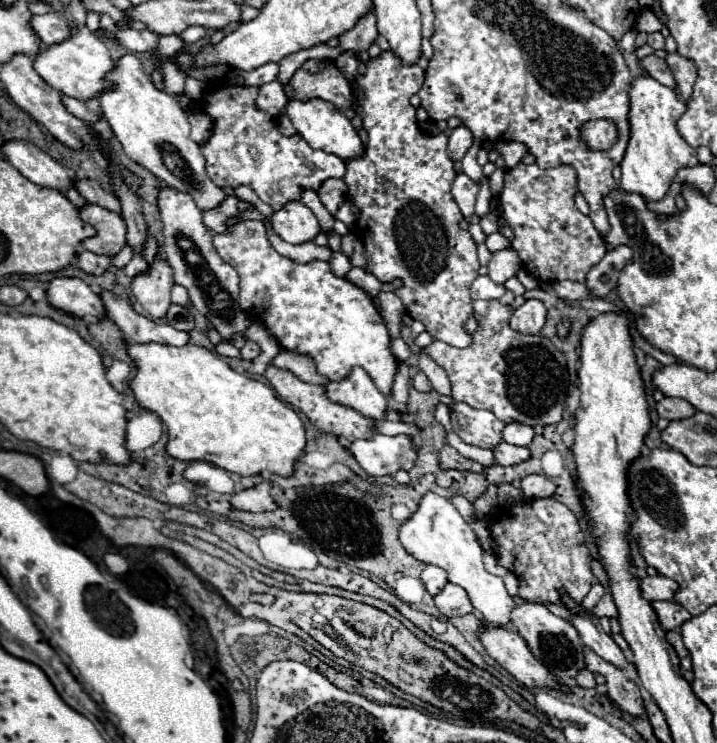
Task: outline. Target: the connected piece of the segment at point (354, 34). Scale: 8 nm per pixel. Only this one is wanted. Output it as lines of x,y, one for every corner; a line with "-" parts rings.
366,14
358,24
340,36
340,52
358,52
358,50
368,50
378,38
378,28
376,28
376,16

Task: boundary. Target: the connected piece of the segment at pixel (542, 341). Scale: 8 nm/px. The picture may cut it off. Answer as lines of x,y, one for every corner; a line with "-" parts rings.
476,300
473,302
472,316
479,319
476,331
472,333
472,344
464,350
454,348
446,342
434,340
430,346
426,346
422,352
426,352
438,366
442,366
452,382
452,398
456,402
466,402
472,408
490,410
500,420
508,422
520,422
528,426
548,426
558,424
562,420
564,402
568,398
570,380
566,370
564,356
550,344
548,338
542,336
526,336
520,332
510,330
508,318
512,314
512,306
502,306
498,300

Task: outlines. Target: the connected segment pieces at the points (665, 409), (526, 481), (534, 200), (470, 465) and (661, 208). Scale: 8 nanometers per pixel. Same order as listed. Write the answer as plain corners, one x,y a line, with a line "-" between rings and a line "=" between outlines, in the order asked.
664,398
658,402
656,410
660,418
666,418
666,420
686,420
698,412
688,400
682,400
682,398
=
532,474
532,476
526,476
522,478
520,482
520,488
524,492
524,496
528,500
536,500
536,498
552,498
554,492
556,492
556,486
550,478
542,476
542,474
=
516,164
514,168
506,170
504,174
504,188
498,198
500,204
500,216
506,220
506,224
514,230
512,248
520,256
522,266
540,282
560,282
560,280
572,280
572,282
586,282
586,274
590,268
594,268
602,256
606,254
604,240
600,232
594,228
590,216
582,214
574,206
574,192
576,186
576,172
574,168
562,164
558,168
540,168
538,164
=
444,446
440,450
440,468
444,470
466,470
466,472
482,472
484,466
474,462
474,460
468,460
464,456
460,456
452,446
=
670,190
662,200
658,200
658,202
650,202
650,208
654,208
654,212
660,212
660,214
674,212
674,210
676,210
676,204
674,204
676,196
678,196
678,194
674,194
674,190

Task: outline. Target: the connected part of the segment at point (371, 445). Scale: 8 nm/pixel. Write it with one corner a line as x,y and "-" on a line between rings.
376,434
374,440
356,440
350,446
352,456
372,476
394,476
398,470
410,470
418,458
418,446
410,436

